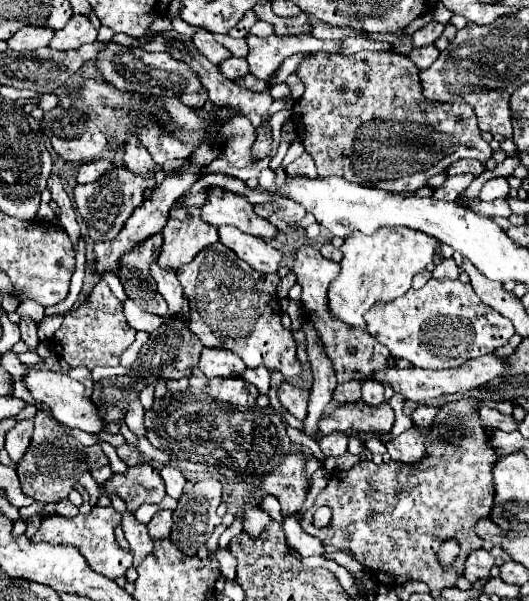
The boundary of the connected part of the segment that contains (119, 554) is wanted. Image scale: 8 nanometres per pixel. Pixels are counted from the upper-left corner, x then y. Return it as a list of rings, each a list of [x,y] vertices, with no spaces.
[[[93,506],[93,510],[89,514],[77,514],[75,518],[65,518],[59,514],[53,516],[43,516],[41,526],[37,530],[37,534],[31,538],[31,542],[47,542],[47,544],[63,544],[63,542],[71,542],[73,546],[77,546],[81,550],[81,554],[87,558],[89,566],[115,580],[117,576],[123,576],[127,572],[127,568],[133,562],[133,556],[127,554],[123,548],[119,548],[119,544],[115,542],[115,528],[121,524],[121,514],[115,512],[113,508],[103,508],[103,506]]]

